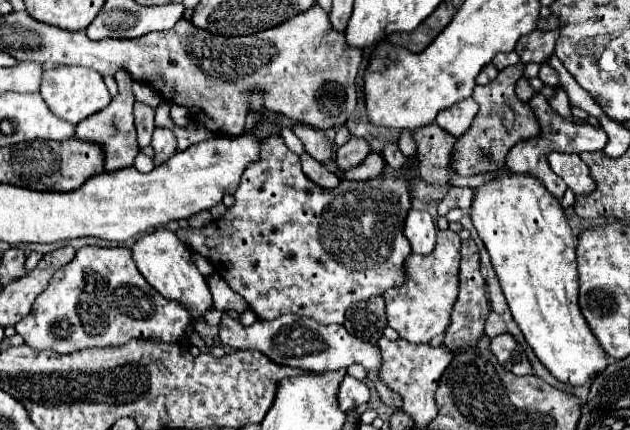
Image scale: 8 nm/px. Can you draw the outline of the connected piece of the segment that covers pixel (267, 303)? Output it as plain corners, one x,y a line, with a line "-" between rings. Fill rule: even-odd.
269,135
267,139
261,141
261,161
255,161
253,165
245,167
245,173
241,175
237,193
233,193
235,203
231,209
227,209
227,213
219,219
215,219
213,223
201,227
201,229
177,229
177,237
189,245
191,251
203,255
209,259
209,263
213,265
213,269
227,281
227,285
239,293
249,305
251,309
265,321
277,319
279,315
285,313
295,313
295,315
305,315
315,319
321,325
331,325
331,323
343,323
345,321
345,311
349,305
357,303
357,301
365,301
373,295
381,295
385,289
393,287
393,285
401,285
405,281
405,271
403,271
403,263
405,257
411,253
411,245
403,235
403,221
407,217
407,211
411,209
411,197
409,197
409,189
407,189
407,179
411,177
411,173
403,173
401,177
397,177
397,173
381,173
381,177
375,177
373,181
345,181
341,179
341,183
335,189
321,189
317,185
313,185
313,181
309,181
303,171
301,171
301,163
299,157
289,151
289,147
285,145
281,135

